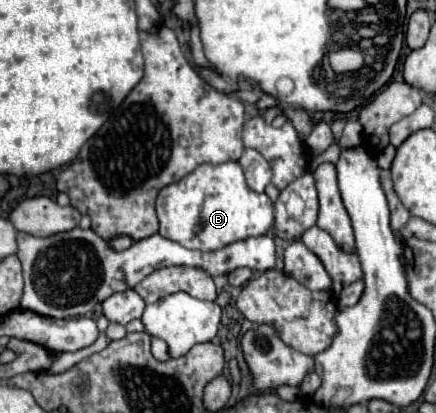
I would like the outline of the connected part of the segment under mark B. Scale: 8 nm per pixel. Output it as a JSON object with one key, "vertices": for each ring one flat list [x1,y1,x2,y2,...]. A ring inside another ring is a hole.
{"vertices":[[226,162,220,166,200,164,180,182,160,190,156,212,160,220,160,234,164,238,200,252,218,250,250,236,262,236,274,222,270,198,246,186,244,172,238,162]]}

